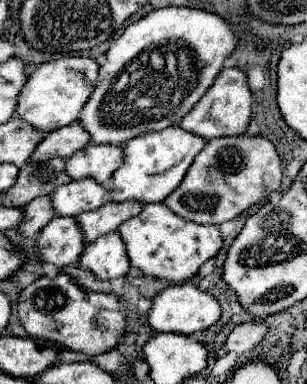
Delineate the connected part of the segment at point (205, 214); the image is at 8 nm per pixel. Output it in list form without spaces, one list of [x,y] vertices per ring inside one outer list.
[[[230,136],[208,140],[188,168],[180,186],[164,200],[178,216],[198,224],[222,224],[244,214],[282,182],[282,164],[274,144],[264,136]]]

